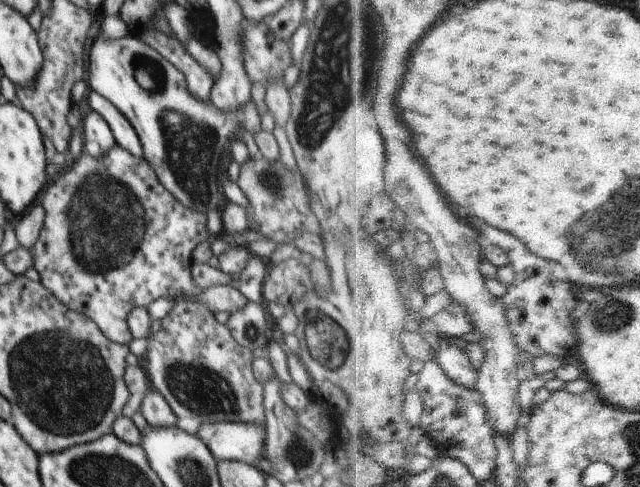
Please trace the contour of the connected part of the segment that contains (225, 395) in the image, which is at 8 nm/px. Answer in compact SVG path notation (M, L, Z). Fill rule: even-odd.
M180 299L162 319L161 331L148 339L147 377L151 388L159 392L178 417L178 427L196 435L199 426L213 422L266 423L264 385L257 381L252 370L253 352L239 345L227 326L220 323L205 304L199 300Z

